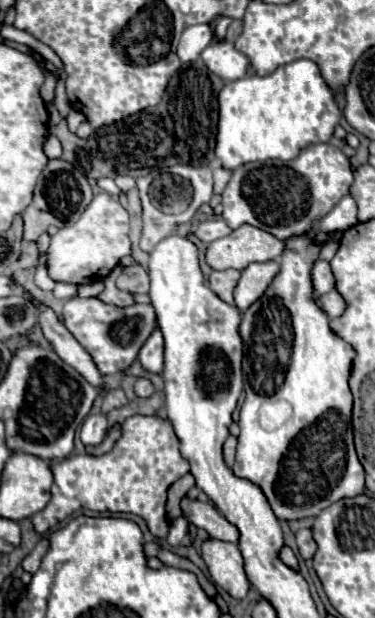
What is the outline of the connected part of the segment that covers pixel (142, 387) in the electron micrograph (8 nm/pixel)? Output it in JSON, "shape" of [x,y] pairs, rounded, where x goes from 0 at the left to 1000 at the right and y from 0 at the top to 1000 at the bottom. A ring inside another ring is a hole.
{"shape":[[[373,610],[373,613],[363,613],[363,639],[368,642],[400,642],[405,636],[411,636],[411,620],[400,617],[400,613],[389,613],[389,610]]]}

